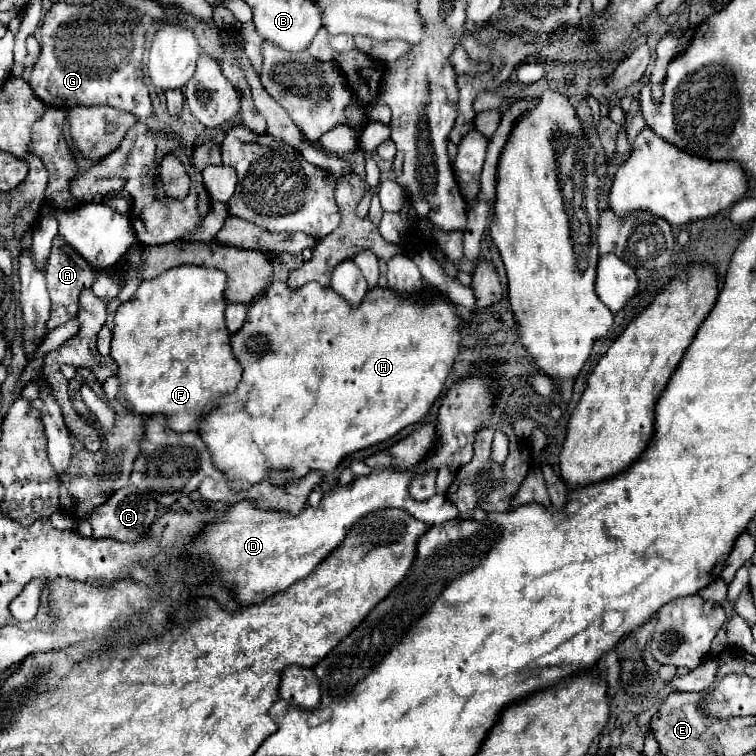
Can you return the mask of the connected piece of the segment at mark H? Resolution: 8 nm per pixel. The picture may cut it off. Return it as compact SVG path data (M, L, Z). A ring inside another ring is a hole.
M271 282L269 290L265 290L265 294L261 298L257 298L253 304L247 306L247 318L245 324L241 326L239 334L231 336L231 346L233 346L233 354L237 358L237 362L243 368L243 378L237 384L233 394L223 394L215 400L215 408L211 412L207 412L199 422L197 422L197 432L201 434L201 438L205 438L205 444L209 446L209 452L213 454L213 462L217 462L217 470L225 472L229 480L245 480L247 484L259 484L263 480L275 484L275 486L285 486L287 484L287 476L285 474L277 474L271 478L269 472L277 470L277 472L293 472L293 480L303 478L305 474L309 474L311 470L321 470L321 472L333 472L337 470L337 466L351 456L353 452L359 452L363 448L381 444L389 438L393 438L397 432L401 432L405 426L417 424L421 422L429 408L433 406L433 402L439 398L447 374L453 366L453 360L459 352L459 342L461 342L461 318L455 314L453 304L445 302L443 296L435 296L431 300L431 304L425 304L425 298L421 300L413 300L413 298L401 298L395 292L391 292L389 288L375 288L369 290L363 304L359 308L351 308L339 294L335 294L331 288L323 288L317 282L309 282L299 290L289 288L285 282Z

